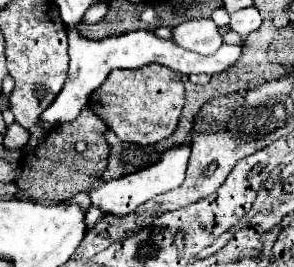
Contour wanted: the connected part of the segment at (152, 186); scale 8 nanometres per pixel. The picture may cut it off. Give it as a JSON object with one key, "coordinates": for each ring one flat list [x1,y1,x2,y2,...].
{"coordinates":[[180,145,174,149,168,149,158,163,140,169,136,173,130,173,128,177,120,177,114,181,106,181,102,183,98,189,90,191,90,199,92,205,98,207,104,215,112,215,112,217,126,217,130,213,134,213,142,203,154,199,156,195,162,195,170,189,176,189,182,181,184,181,184,171,188,165,188,155,190,155,190,145]]}

